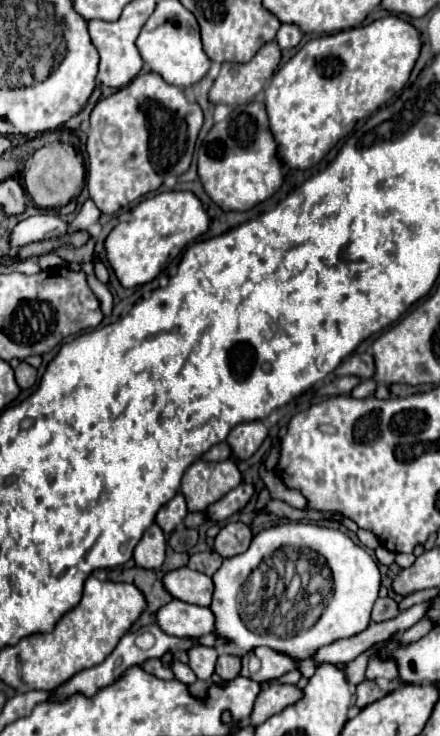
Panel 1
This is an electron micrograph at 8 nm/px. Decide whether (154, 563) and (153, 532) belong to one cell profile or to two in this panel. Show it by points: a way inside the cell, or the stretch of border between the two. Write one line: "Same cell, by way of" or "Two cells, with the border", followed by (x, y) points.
Same cell, by way of (152, 545)

